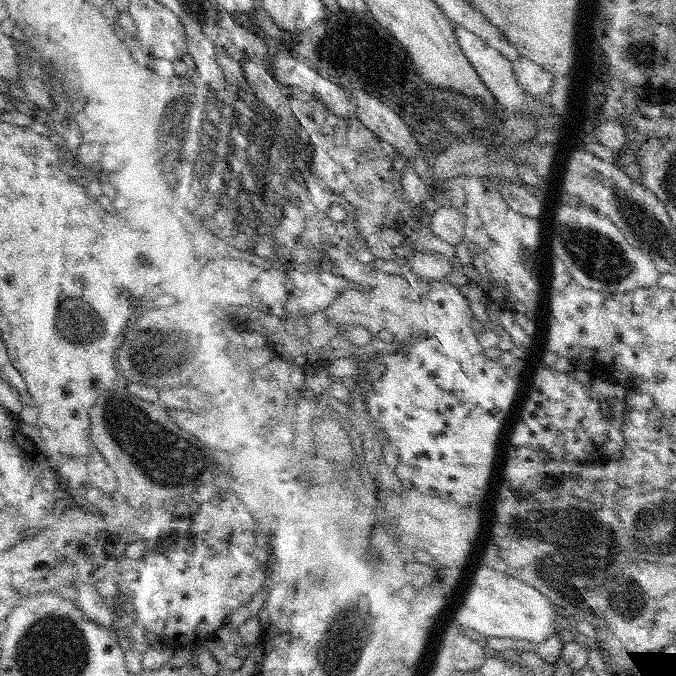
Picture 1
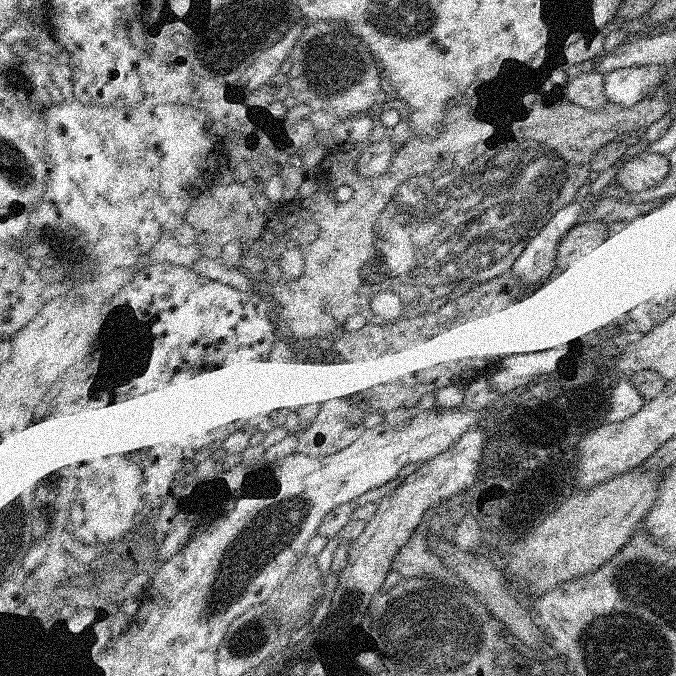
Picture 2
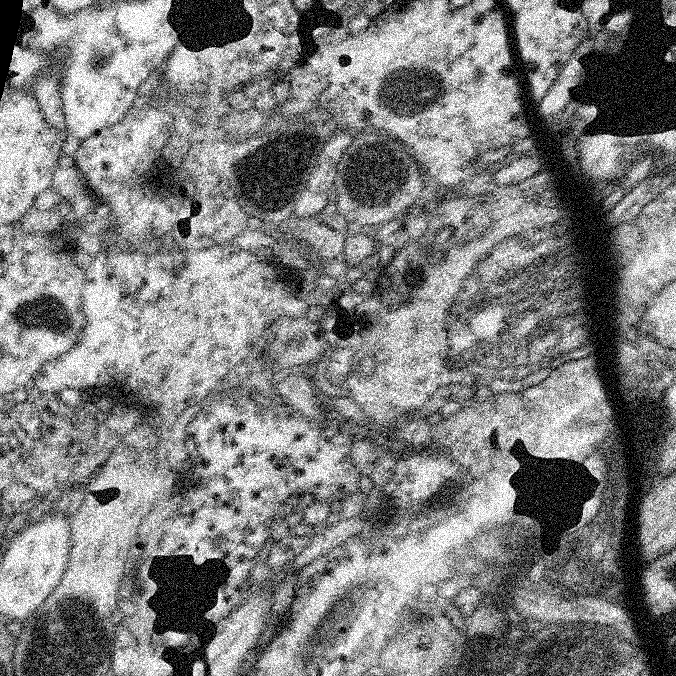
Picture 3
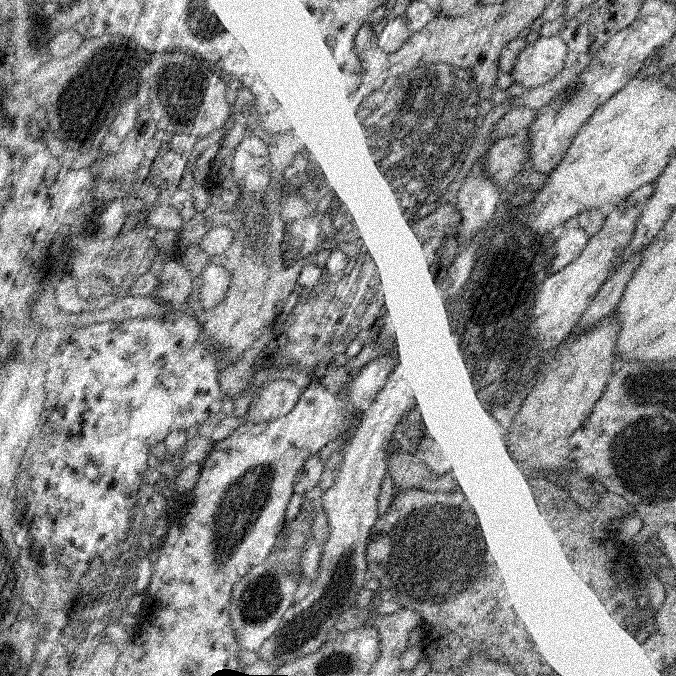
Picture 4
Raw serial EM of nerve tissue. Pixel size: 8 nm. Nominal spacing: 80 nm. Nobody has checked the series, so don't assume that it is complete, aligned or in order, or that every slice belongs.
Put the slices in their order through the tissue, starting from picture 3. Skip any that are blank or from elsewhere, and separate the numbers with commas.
3, 2, 4, 1

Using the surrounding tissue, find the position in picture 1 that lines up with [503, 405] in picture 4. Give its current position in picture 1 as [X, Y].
[493, 54]

